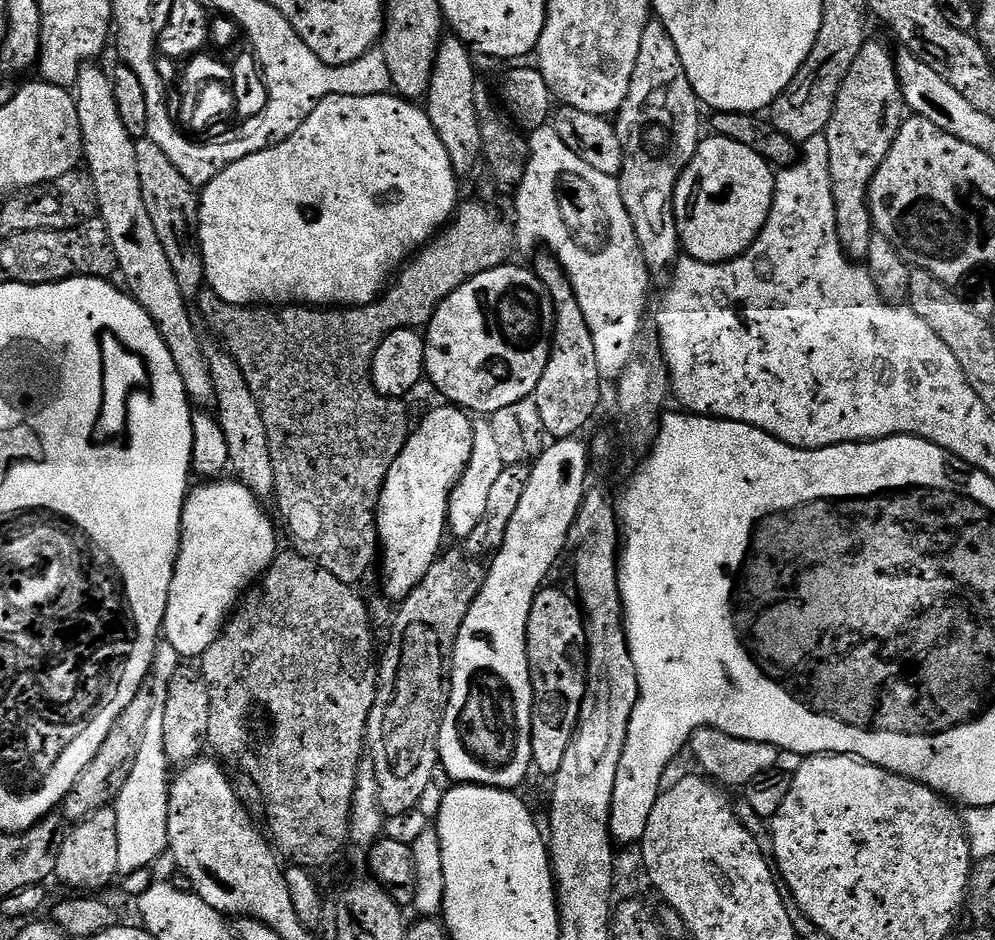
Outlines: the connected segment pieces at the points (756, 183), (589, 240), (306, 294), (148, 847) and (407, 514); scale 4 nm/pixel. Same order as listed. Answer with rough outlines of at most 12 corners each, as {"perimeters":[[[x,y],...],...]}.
{"perimeters":[[[701,139],[674,194],[680,247],[724,264],[758,238],[773,165]],[[527,137],[516,243],[545,244],[601,381],[632,361],[650,273],[619,179]],[[327,96],[199,193],[207,287],[369,304],[452,219],[419,103]],[[163,707],[114,801],[121,873],[168,846],[170,765]],[[473,417],[415,425],[376,511],[383,595],[405,600],[445,547]]]}

